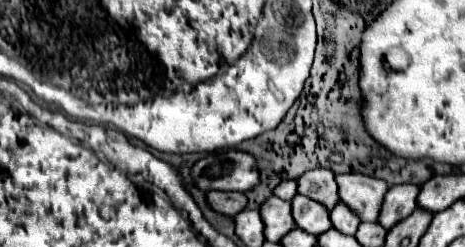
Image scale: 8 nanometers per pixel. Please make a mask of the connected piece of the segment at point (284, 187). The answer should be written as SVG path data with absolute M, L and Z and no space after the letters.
M287 179L287 181L281 181L277 187L275 187L275 191L273 191L277 197L281 197L281 199L285 199L285 201L293 201L293 197L297 195L297 183L295 181L291 181L291 179Z

